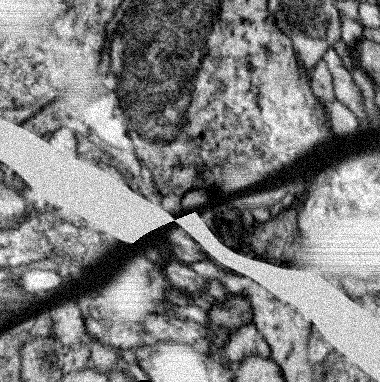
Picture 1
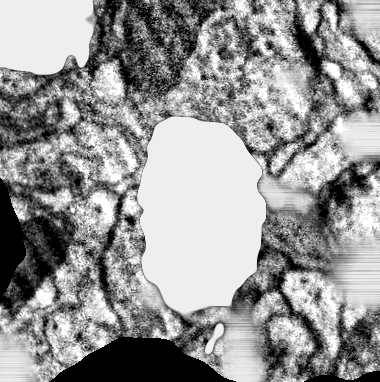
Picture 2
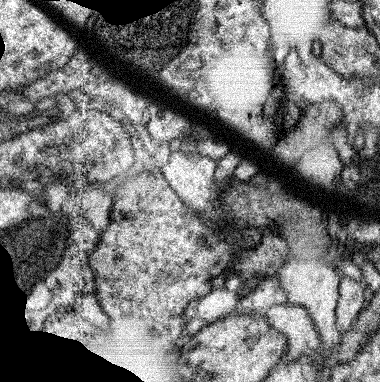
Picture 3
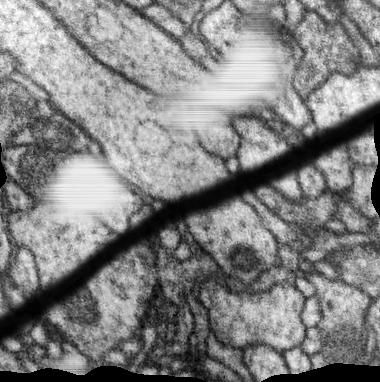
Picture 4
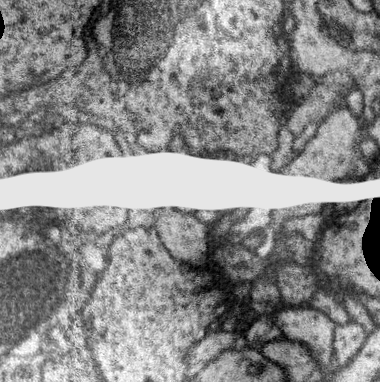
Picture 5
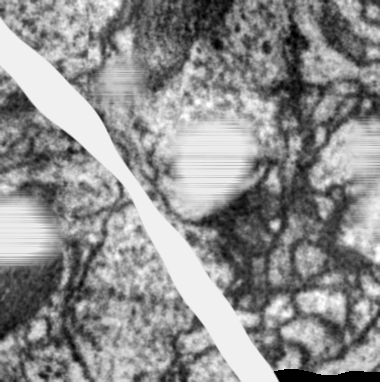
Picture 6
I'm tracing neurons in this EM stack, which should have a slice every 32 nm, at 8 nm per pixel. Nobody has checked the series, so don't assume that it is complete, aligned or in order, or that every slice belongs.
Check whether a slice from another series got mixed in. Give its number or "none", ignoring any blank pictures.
4

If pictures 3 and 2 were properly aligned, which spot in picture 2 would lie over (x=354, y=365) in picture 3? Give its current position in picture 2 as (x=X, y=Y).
(x=361, y=364)

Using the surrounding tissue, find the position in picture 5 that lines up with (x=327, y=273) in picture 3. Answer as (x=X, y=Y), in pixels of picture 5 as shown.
(x=320, y=318)

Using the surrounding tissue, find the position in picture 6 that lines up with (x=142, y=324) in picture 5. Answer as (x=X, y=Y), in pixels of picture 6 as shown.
(x=127, y=302)

